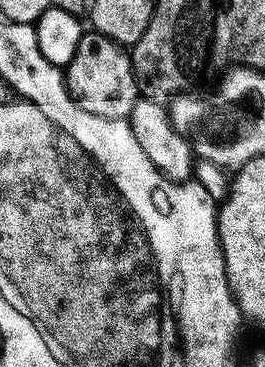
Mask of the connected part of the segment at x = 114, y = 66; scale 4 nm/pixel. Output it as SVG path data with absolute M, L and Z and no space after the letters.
M93 31L83 32L76 55L65 66L64 76L74 102L84 107L84 111L107 117L110 121L129 118L134 104L140 100L138 80L134 77L130 53L112 39Z

